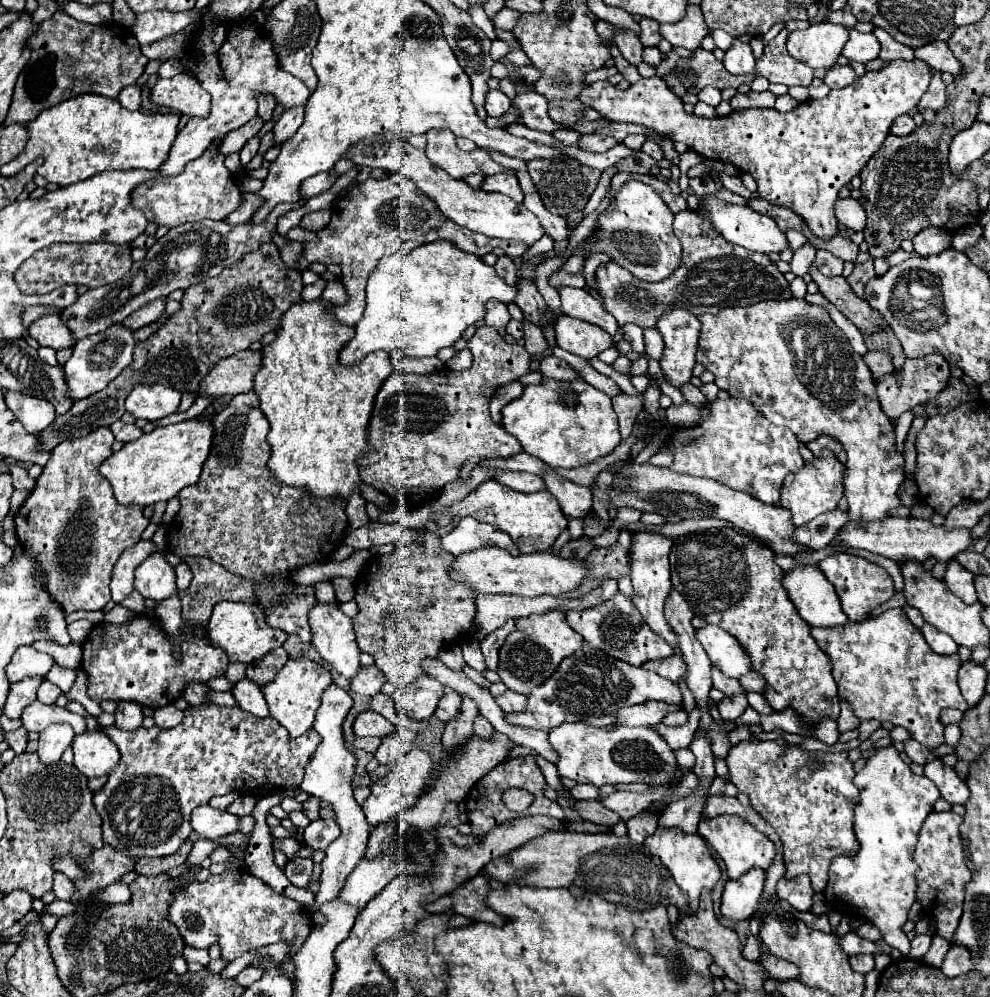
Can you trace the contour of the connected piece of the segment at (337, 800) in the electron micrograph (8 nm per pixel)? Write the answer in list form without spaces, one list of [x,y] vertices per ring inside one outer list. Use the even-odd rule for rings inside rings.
[[[334,683],[324,689],[324,693],[320,697],[320,707],[318,707],[316,719],[314,719],[314,729],[322,735],[322,743],[318,745],[310,763],[306,765],[306,775],[302,781],[302,789],[306,793],[314,793],[316,797],[320,797],[322,801],[326,801],[334,807],[336,823],[342,831],[340,837],[334,839],[326,849],[326,857],[322,861],[320,887],[318,887],[318,893],[314,895],[314,905],[308,907],[308,911],[306,911],[306,915],[310,919],[314,917],[314,913],[320,909],[320,905],[324,901],[332,901],[338,895],[344,879],[350,875],[350,871],[356,867],[356,863],[364,857],[366,847],[368,847],[368,837],[370,837],[370,827],[366,823],[366,817],[360,809],[360,805],[352,797],[352,775],[354,775],[356,759],[346,749],[344,737],[342,737],[342,721],[344,721],[346,713],[350,711],[350,707],[352,707],[352,699],[344,689],[340,689]]]

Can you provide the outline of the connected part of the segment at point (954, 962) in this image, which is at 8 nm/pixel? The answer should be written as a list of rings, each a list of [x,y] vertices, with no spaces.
[[[952,945],[948,955],[944,957],[944,963],[942,963],[942,973],[946,977],[958,977],[962,973],[968,973],[974,969],[974,963],[972,963],[972,957],[970,957],[970,951],[962,945]]]

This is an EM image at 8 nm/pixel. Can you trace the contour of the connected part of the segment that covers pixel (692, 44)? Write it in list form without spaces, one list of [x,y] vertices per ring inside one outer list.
[[[698,5],[686,7],[686,17],[672,25],[660,25],[660,35],[672,47],[684,47],[684,49],[698,49],[702,45],[702,39],[708,35],[708,27],[704,23],[702,11]]]

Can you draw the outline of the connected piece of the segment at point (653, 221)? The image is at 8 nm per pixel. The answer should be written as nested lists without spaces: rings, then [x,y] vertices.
[[[630,179],[616,191],[610,207],[598,217],[596,229],[600,235],[586,237],[574,249],[574,255],[582,255],[586,259],[590,253],[606,253],[610,261],[628,269],[634,277],[644,281],[662,281],[678,269],[682,255],[682,245],[672,231],[672,221],[674,215],[662,197],[642,181]]]

